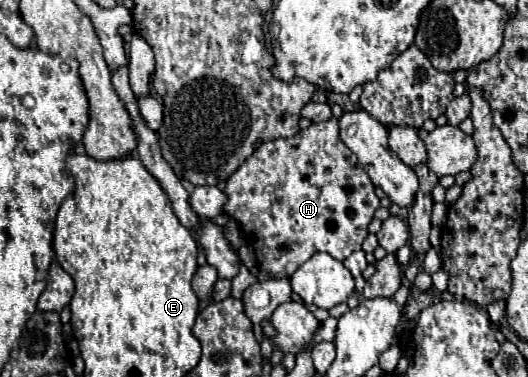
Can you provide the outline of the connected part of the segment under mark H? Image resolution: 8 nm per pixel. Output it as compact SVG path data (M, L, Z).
M337 118L311 124L293 138L277 138L257 146L239 170L227 178L225 196L227 202L223 210L241 224L243 238L253 248L259 270L271 280L289 278L315 252L327 252L335 260L345 260L361 248L361 242L367 236L367 224L379 208L373 182L359 166L357 156L353 156L339 138Z

